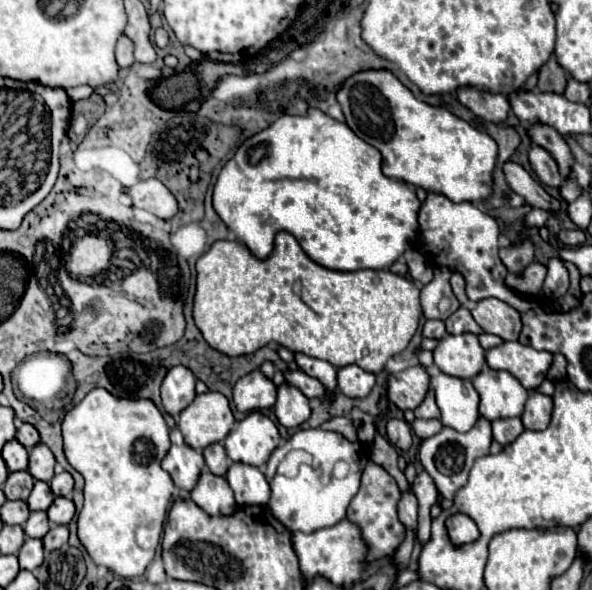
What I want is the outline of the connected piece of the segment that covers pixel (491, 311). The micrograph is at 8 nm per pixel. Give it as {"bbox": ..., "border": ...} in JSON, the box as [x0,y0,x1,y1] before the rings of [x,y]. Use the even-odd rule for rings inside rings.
{"bbox":[472,298,522,340],"border":[[[498,298],[480,300],[472,310],[472,316],[484,332],[496,334],[502,340],[518,340],[520,336],[522,330],[520,314]]]}

